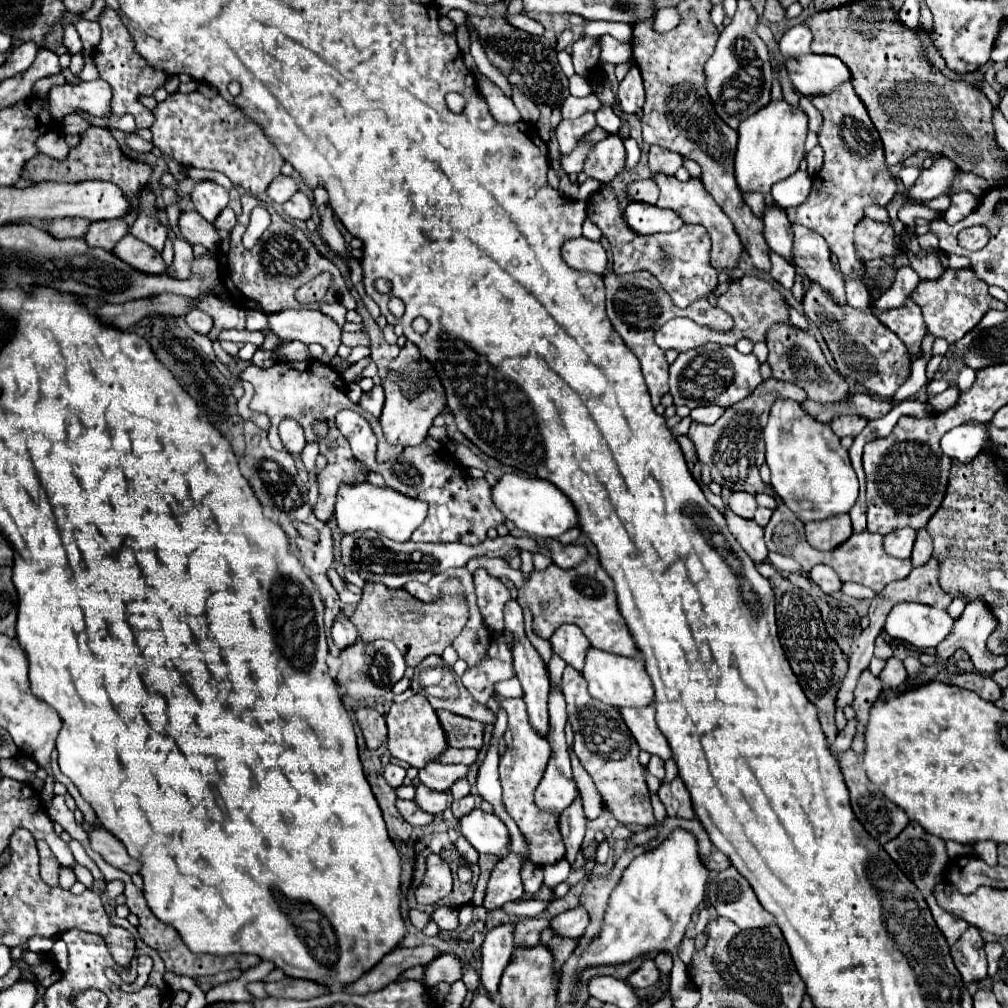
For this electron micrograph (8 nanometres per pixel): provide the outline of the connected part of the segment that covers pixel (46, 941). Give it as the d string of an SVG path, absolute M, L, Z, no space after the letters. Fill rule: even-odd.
M34 936L31 937L30 951L43 954L49 952L53 947L53 939L51 937Z

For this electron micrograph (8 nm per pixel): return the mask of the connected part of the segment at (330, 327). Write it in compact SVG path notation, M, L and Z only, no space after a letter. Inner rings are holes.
M311 309L285 310L283 313L271 313L269 327L281 337L281 339L297 339L303 343L319 343L325 347L325 354L317 361L328 364L333 355L337 353L341 341L341 329L337 323L323 315L321 311Z

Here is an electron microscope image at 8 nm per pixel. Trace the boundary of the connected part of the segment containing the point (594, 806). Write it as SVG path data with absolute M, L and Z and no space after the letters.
M572 749L568 750L573 777L582 796L583 809L587 820L596 819L602 812L603 799L595 788L590 775L583 769Z

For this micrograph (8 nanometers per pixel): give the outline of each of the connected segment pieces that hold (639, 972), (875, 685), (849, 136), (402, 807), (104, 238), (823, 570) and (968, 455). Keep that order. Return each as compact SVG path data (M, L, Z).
M645 957L643 963L641 963L641 967L635 969L635 971L629 975L627 981L629 981L633 987L653 987L653 985L659 981L659 977L661 977L661 973L659 973L659 969L655 967L653 959Z
M865 669L859 677L859 683L855 687L855 701L853 701L853 709L855 709L855 719L857 719L857 729L865 731L867 725L867 717L869 717L869 709L871 703L875 701L875 697L879 697L879 693L883 691L883 683L879 677L875 677L869 669Z
M851 83L841 85L841 89L835 93L813 97L811 101L823 115L819 145L825 151L825 163L813 177L809 197L801 205L785 209L785 213L793 225L805 225L823 235L831 253L837 255L839 271L843 275L857 277L863 273L865 261L857 255L853 229L865 217L865 207L885 207L897 195L897 177L885 163L883 141Z
M397 799L397 811L401 813L401 817L409 823L409 825L427 825L433 821L433 815L421 811L415 801L405 801L405 799Z
M123 217L119 219L105 219L105 221L95 221L87 235L85 241L93 247L103 247L103 249L113 249L125 235L129 233L129 225L125 223Z
M815 565L815 567L811 569L809 577L811 577L811 581L817 583L817 585L821 587L821 591L825 591L825 593L835 593L835 591L839 591L839 587L841 587L841 581L839 581L837 573L835 573L829 565Z
M963 425L947 431L941 437L941 449L947 457L957 459L961 463L969 463L985 443L991 443L983 425Z

